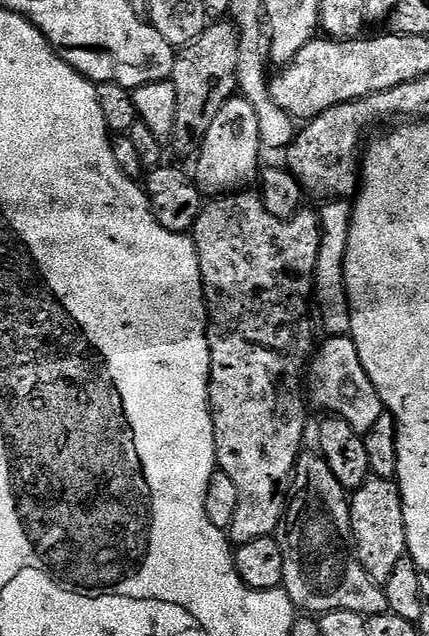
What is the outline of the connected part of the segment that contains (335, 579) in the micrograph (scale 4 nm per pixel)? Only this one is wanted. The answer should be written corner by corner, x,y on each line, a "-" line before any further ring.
315,450
299,453
295,468
289,477
289,495
285,519
280,523
277,539
283,555
283,591
289,594
296,609
307,614
324,614
333,611
351,611
364,618
380,616
388,611
387,593
365,574
361,562
353,555
351,538
351,502
349,493
333,478
323,457

